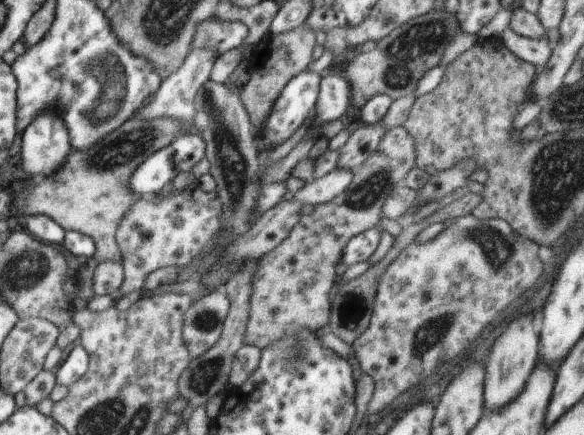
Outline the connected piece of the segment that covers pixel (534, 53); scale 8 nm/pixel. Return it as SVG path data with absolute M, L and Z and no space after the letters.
M506 28L500 35L502 43L515 56L534 63L535 66L542 69L548 58L551 56L550 43L548 38L529 38L517 34L512 28Z

